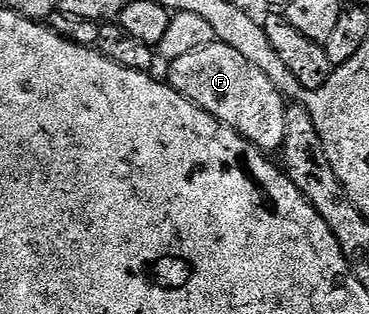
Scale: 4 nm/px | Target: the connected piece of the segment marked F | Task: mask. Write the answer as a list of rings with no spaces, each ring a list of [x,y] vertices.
[[[215,39],[208,47],[200,47],[189,55],[180,55],[180,59],[169,62],[170,69],[164,74],[165,80],[171,89],[174,89],[184,99],[188,99],[198,109],[208,111],[219,121],[221,125],[227,125],[230,129],[247,131],[246,129],[274,129],[280,131],[286,125],[286,110],[288,108],[287,98],[283,97],[281,91],[268,80],[268,75],[248,63],[240,51],[228,47],[220,40]]]

